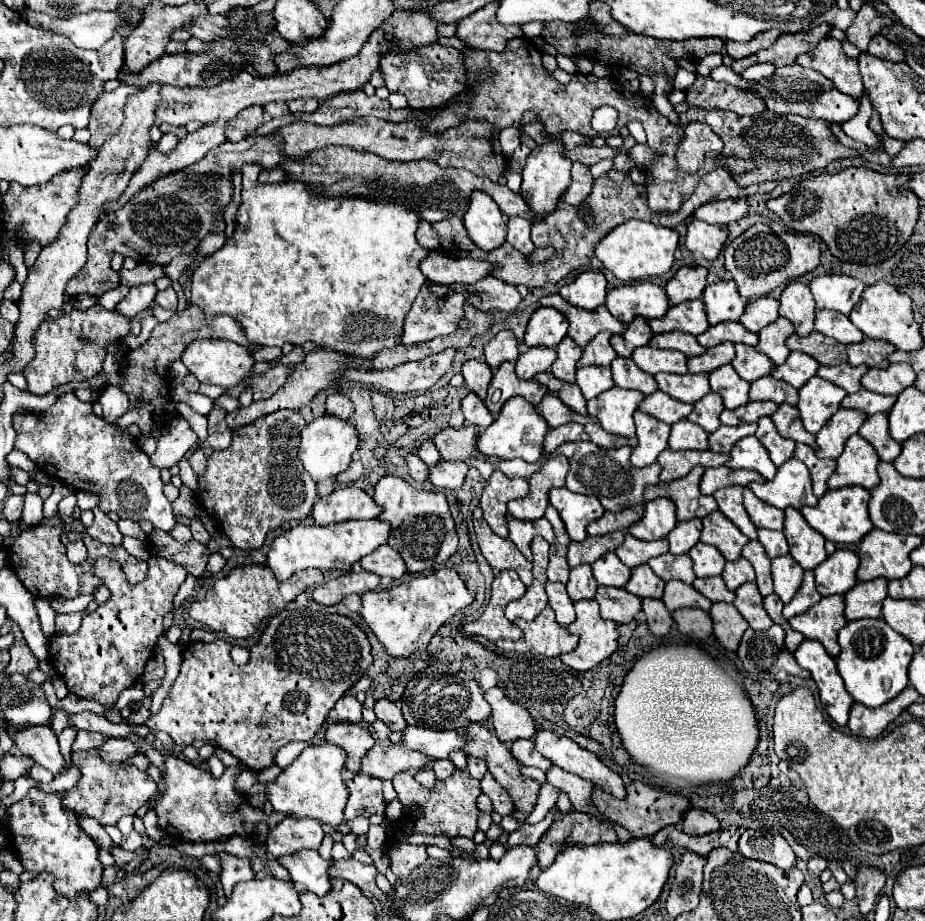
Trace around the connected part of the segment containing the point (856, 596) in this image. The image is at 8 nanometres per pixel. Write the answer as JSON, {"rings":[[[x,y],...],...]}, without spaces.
{"rings":[[[878,577],[866,583],[856,583],[846,595],[846,609],[844,615],[848,621],[864,619],[864,617],[880,617],[882,615],[882,601],[888,597],[886,579]]]}

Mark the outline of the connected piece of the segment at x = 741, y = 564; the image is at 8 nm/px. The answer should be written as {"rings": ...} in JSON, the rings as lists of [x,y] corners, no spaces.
{"rings":[[[740,557],[734,563],[726,563],[726,567],[722,571],[722,577],[726,581],[726,587],[730,591],[736,591],[740,585],[744,585],[748,581],[754,581],[754,567],[748,559]]]}

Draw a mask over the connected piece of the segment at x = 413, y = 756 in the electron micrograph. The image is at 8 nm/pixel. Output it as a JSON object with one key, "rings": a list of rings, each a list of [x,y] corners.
{"rings":[[[376,743],[362,759],[360,773],[372,775],[378,779],[394,779],[400,771],[424,769],[430,759],[412,749],[404,749],[404,745],[380,745]]]}

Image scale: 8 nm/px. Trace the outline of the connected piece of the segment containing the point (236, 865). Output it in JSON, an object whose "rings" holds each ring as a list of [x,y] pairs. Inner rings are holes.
{"rings":[[[220,851],[218,857],[220,857],[220,863],[222,863],[220,881],[224,885],[224,895],[228,897],[236,883],[252,879],[254,873],[252,873],[252,867],[250,867],[250,859],[240,859],[240,857],[226,853],[226,851]]]}

